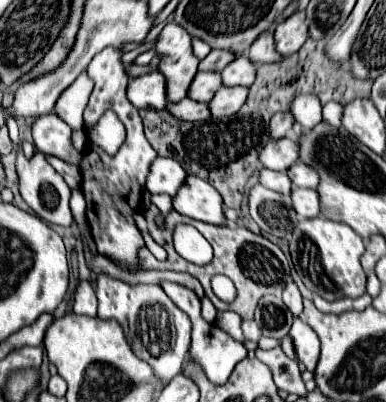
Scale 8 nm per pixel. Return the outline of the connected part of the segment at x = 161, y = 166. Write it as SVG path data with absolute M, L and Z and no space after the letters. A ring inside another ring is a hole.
M157 157L153 161L149 177L147 177L147 189L151 193L167 193L175 195L177 189L185 183L185 169L179 165L179 161L169 159L169 157Z

